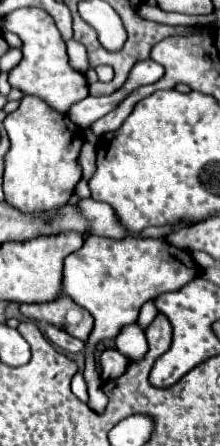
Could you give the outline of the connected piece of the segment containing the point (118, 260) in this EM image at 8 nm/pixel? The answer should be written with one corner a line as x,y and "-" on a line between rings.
85,237
83,247
71,255
65,257
63,261
63,293
69,295
79,307
87,309
93,319
95,319
95,327
87,339
85,349
85,379
89,385
89,401
87,405
91,407
91,411
95,413
103,413
107,407
107,395
101,391
101,377
97,373
95,366
94,352
95,346
99,341
105,339
115,339
115,335
121,331
121,327
137,321
139,317
139,309
145,301
159,297
161,293
167,291
177,291
181,289
185,283
189,283
191,279
197,277
197,265
191,257
189,251
179,251
173,245
169,245
165,239
135,239
135,237
123,237
123,239
107,239
107,237

